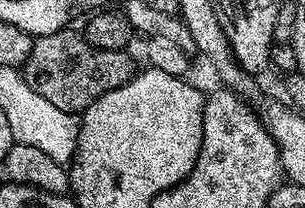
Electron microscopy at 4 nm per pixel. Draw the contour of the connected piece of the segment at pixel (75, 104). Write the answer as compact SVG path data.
M70 31L37 37L32 54L28 54L20 72L28 86L40 94L40 98L48 98L52 106L65 112L81 114L104 94L124 86L136 75L136 67L130 61L129 51L100 50L87 42L85 35L78 33L77 36Z

